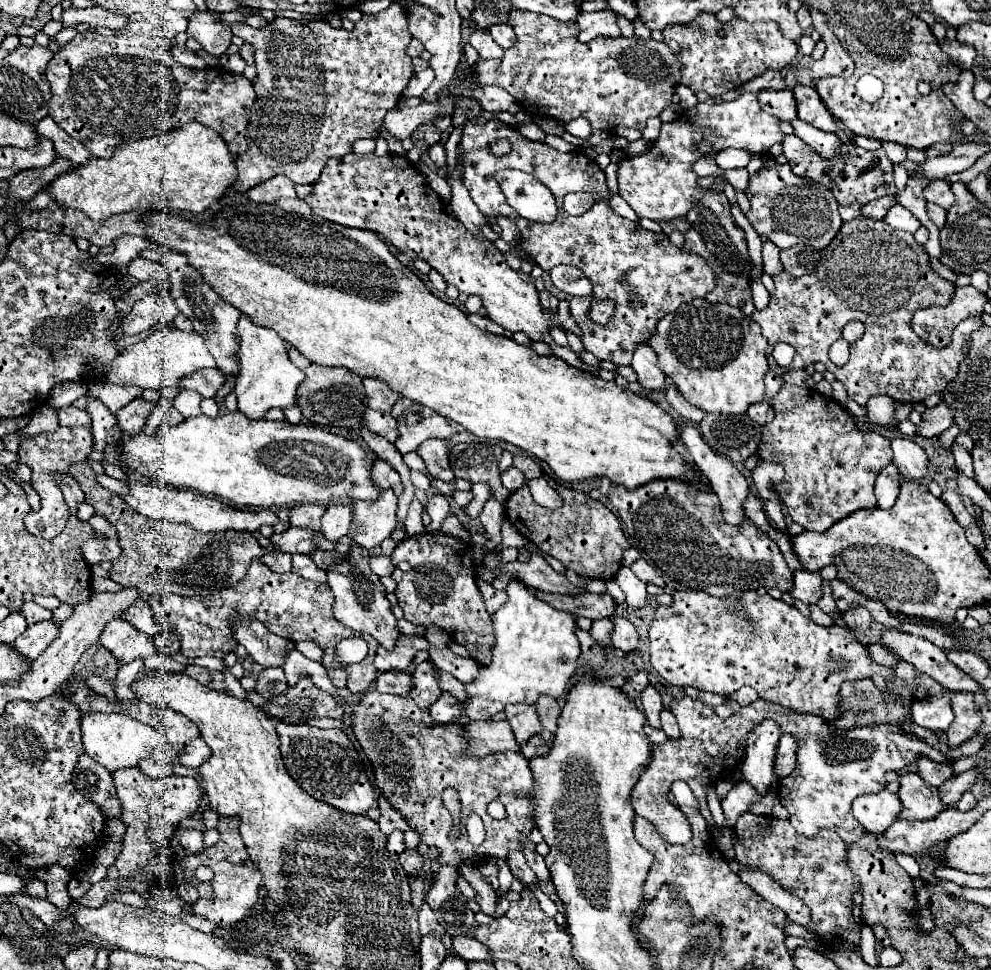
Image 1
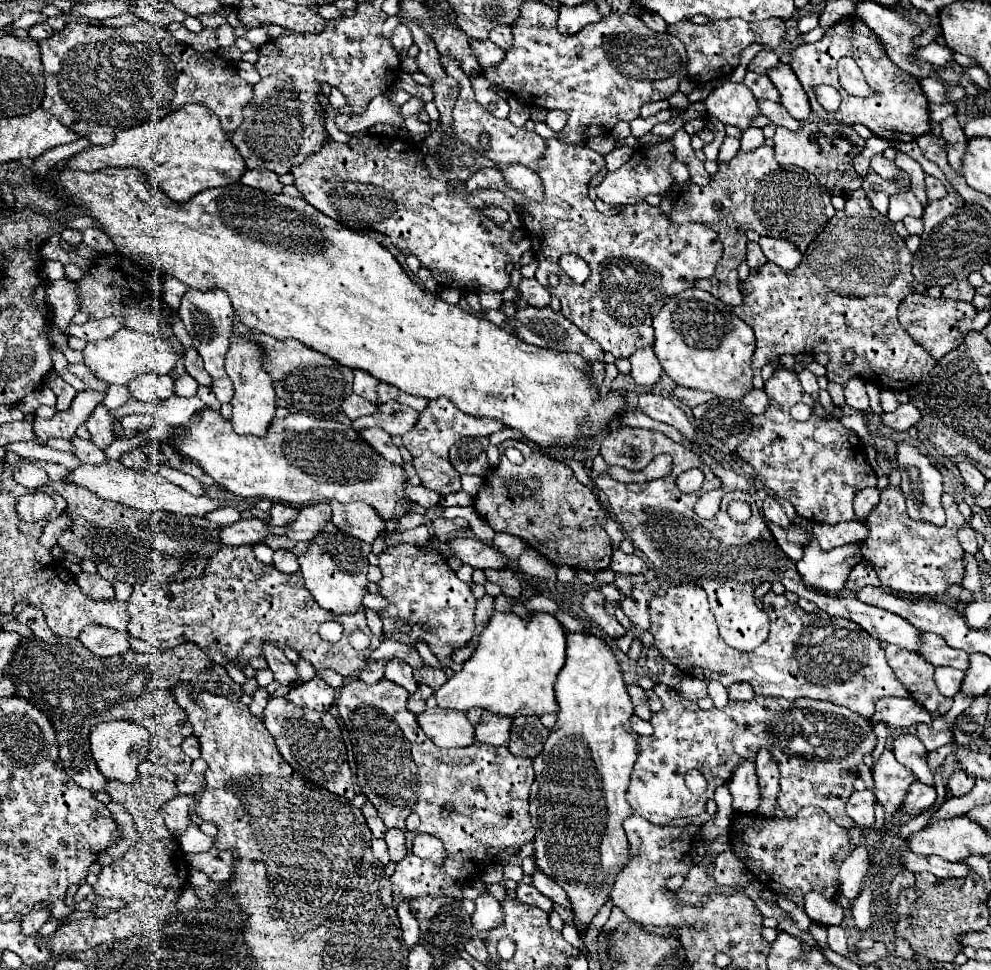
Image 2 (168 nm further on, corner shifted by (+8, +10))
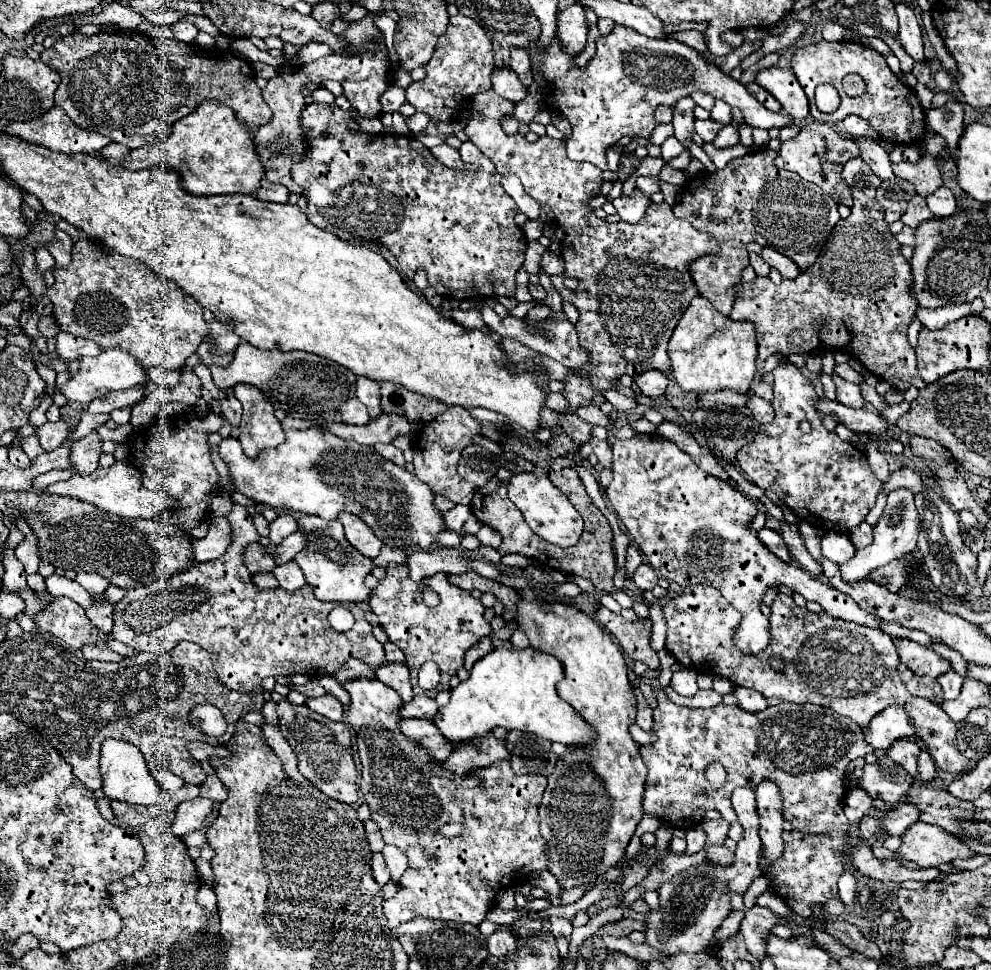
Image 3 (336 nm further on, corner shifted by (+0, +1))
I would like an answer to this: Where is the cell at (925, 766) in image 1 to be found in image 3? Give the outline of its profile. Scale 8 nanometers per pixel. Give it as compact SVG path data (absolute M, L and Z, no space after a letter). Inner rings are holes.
M897 740L891 748L889 748L889 758L895 760L897 764L901 764L913 778L915 782L919 780L919 772L917 772L917 760L919 760L921 748L917 742L913 740Z

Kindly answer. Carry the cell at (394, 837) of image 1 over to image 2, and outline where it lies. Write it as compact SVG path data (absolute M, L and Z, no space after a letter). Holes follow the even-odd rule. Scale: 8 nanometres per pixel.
M373 839L371 841L371 849L373 849L373 855L375 859L385 867L389 863L389 853L387 853L387 843L383 839Z

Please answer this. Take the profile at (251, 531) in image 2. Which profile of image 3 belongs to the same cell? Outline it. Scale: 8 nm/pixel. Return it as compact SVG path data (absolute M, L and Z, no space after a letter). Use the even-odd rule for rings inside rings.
M213 518L211 520L211 528L207 532L207 536L203 540L195 540L193 542L193 558L197 562L207 562L207 560L215 560L221 558L233 538L233 530L227 518Z

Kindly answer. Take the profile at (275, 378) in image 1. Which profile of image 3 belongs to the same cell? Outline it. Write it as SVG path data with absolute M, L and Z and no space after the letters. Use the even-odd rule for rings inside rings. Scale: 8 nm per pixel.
M237 384L233 390L243 404L243 420L239 424L243 452L255 458L263 448L283 444L285 434L281 422L275 418L275 408L265 394L251 384Z

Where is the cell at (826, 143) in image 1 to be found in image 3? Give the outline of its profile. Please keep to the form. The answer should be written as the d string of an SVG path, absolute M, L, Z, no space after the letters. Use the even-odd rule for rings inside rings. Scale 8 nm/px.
M615 26L611 34L597 38L597 52L585 66L575 64L575 56L561 48L559 38L553 38L543 50L537 46L537 40L531 40L527 54L531 58L531 68L537 70L549 86L545 104L565 116L571 124L571 138L565 140L567 156L571 160L591 162L601 170L609 170L605 160L607 148L617 144L623 136L635 134L649 138L653 134L653 128L657 126L653 118L655 106L673 106L677 100L691 96L697 90L739 108L745 122L753 128L771 130L793 124L787 114L763 108L741 82L719 72L719 68L707 64L693 48L671 36L649 38L633 28Z

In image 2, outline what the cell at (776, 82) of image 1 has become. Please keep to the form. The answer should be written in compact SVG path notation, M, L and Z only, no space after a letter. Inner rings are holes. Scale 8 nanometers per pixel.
M759 51L753 61L749 63L749 71L755 71L759 75L765 75L765 71L779 63L779 55L775 51Z

